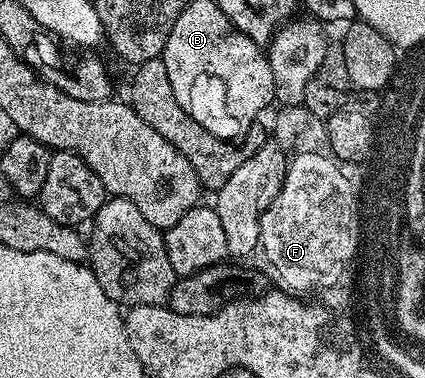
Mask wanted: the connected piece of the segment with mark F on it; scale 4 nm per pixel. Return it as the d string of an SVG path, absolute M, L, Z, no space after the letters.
M301 153L294 155L287 167L286 178L282 184L282 190L274 199L272 199L270 207L262 214L261 218L261 232L259 233L259 243L262 254L264 253L268 262L275 270L278 278L282 283L280 285L295 294L306 294L311 290L323 290L337 285L345 272L348 270L350 264L354 263L359 251L359 244L362 241L362 230L360 228L360 214L359 214L359 196L347 195L347 192L353 188L352 182L347 178L343 169L332 157L324 153Z

